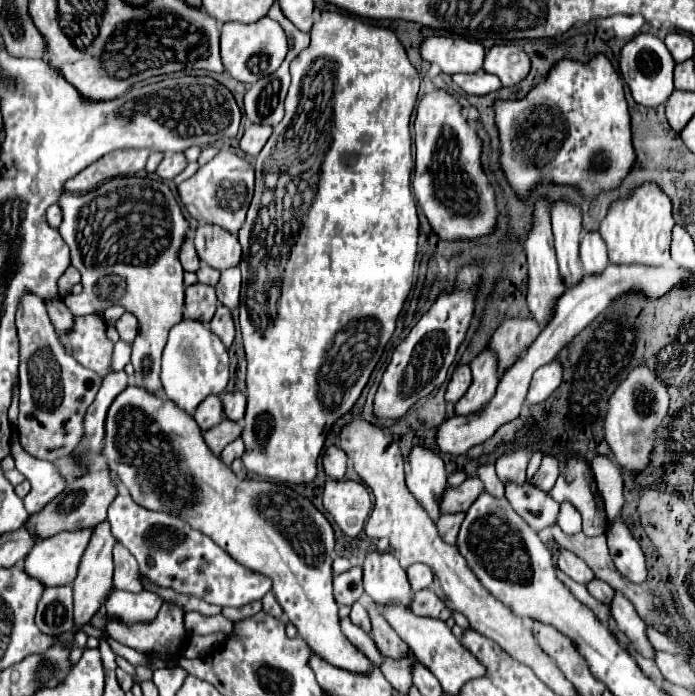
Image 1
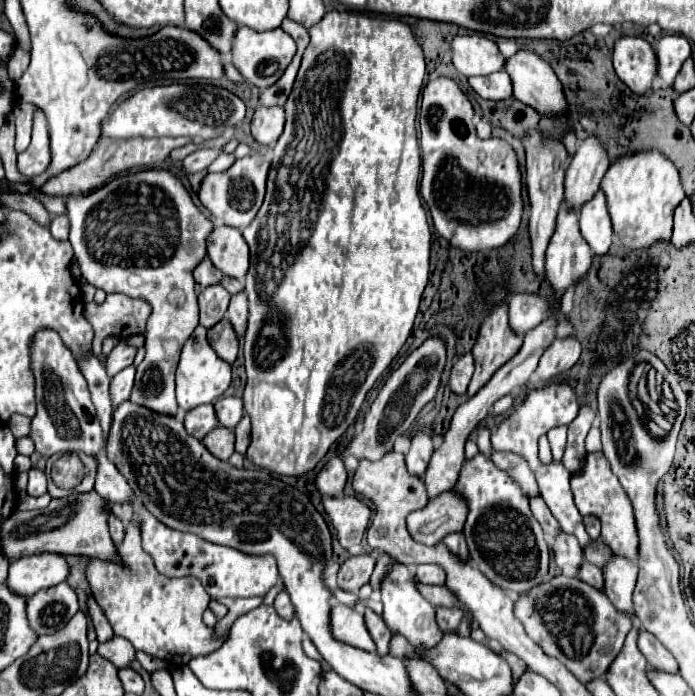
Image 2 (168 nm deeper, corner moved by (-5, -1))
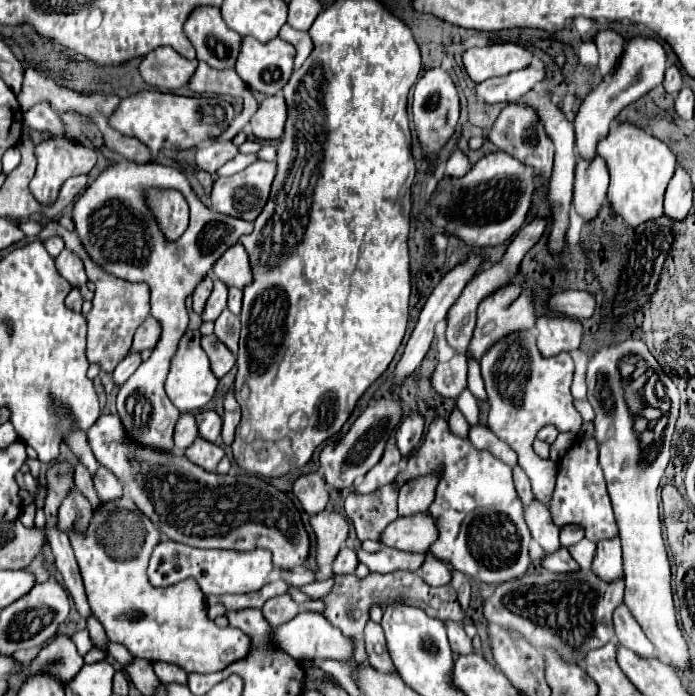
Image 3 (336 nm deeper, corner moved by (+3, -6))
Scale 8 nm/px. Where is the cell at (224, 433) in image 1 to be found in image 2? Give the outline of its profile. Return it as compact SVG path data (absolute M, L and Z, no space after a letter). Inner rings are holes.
M216 427L214 431L210 431L206 437L204 437L204 445L208 447L208 451L222 459L222 461L228 461L228 457L234 453L234 431L228 429L228 427Z

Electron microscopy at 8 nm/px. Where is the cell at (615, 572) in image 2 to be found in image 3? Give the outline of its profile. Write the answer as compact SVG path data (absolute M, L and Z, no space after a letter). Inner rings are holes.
M620 538L600 540L596 558L592 562L592 572L602 580L618 580L622 578L622 548Z

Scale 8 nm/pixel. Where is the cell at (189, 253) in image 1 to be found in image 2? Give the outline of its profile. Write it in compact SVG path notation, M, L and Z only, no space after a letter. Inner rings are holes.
M204 259L198 263L198 267L194 269L194 279L196 283L200 283L202 287L208 287L208 285L216 285L220 279L222 279L222 271L218 271L210 259Z

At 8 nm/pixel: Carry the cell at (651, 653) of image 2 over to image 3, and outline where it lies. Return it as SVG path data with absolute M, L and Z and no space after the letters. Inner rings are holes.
M624 602L614 610L614 630L622 646L638 652L638 656L654 656L652 642L646 638L640 624L634 620Z

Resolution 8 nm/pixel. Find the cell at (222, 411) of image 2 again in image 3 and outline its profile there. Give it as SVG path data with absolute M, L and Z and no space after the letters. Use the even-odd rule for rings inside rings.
M202 410L196 414L196 426L198 426L198 434L208 440L208 442L216 442L220 436L220 428L222 428L222 418L214 412L214 410Z

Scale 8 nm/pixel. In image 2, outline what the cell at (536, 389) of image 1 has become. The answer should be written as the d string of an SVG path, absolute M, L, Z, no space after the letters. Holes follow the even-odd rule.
M554 339L554 343L546 349L546 353L542 355L540 363L538 363L538 377L542 383L552 381L554 377L558 377L562 371L570 369L578 357L580 357L580 343L578 339Z

